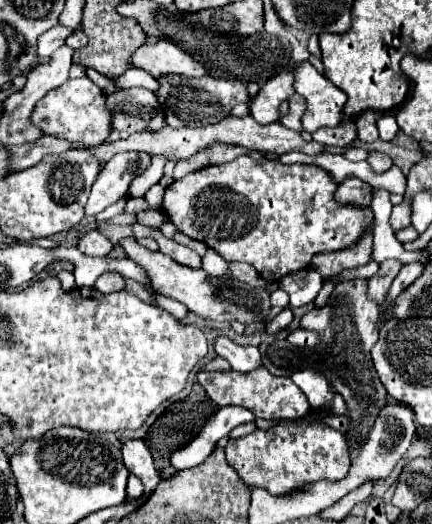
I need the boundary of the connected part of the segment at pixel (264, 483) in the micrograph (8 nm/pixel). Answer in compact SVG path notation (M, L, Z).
M332 391L332 401L300 419L282 419L268 431L254 431L246 437L230 439L226 445L226 463L234 467L246 487L266 489L270 495L290 495L308 483L328 479L344 479L350 469L348 441L340 431L324 423L326 415L344 415L344 399Z

